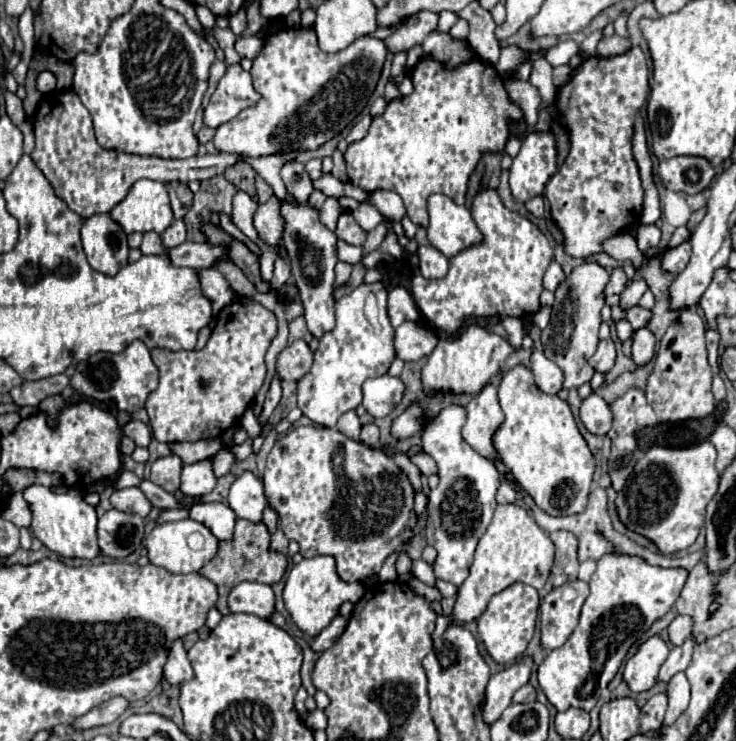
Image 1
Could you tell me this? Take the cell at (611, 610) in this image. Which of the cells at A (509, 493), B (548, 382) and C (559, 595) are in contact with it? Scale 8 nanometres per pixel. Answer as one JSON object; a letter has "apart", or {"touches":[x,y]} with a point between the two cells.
{"A":"apart","B":"apart","C":{"touches":[577,622]}}

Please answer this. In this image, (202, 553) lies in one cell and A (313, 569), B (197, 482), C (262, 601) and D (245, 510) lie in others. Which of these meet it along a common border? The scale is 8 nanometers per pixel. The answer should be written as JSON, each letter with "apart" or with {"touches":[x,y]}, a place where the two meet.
{"A":"apart","B":"apart","C":"apart","D":"apart"}

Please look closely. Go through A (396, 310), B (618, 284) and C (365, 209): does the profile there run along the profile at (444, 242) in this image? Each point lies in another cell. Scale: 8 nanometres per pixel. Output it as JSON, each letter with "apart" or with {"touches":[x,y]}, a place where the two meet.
{"A":"apart","B":"apart","C":"apart"}

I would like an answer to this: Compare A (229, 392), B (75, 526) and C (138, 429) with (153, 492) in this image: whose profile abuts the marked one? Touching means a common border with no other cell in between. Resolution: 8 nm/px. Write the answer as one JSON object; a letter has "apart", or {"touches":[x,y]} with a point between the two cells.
{"A":"apart","B":"apart","C":"apart"}

